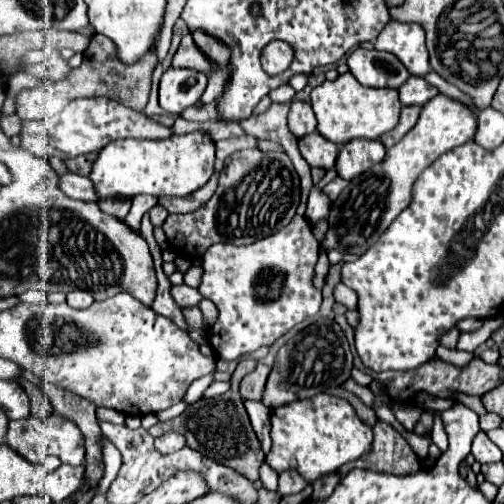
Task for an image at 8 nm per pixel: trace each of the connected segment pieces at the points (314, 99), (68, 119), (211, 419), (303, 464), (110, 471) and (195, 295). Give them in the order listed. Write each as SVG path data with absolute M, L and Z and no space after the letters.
M351 73L339 75L335 81L325 81L311 93L311 105L317 115L317 131L337 143L339 147L351 139L379 139L391 131L399 121L399 95L395 89L369 89L363 87Z
M93 97L93 99L75 99L71 101L57 117L45 121L23 121L21 127L21 149L33 153L35 157L59 157L73 159L77 155L85 155L91 151L101 151L111 141L117 139L165 139L173 135L171 127L165 127L159 121L149 119L145 113L137 113L113 99Z
M241 359L235 373L233 373L233 383L231 389L215 399L199 399L197 403L189 405L179 417L171 421L171 431L185 435L187 445L199 453L203 453L209 459L215 459L237 473L245 475L251 481L259 479L259 467L265 459L265 453L261 451L261 443L249 423L249 415L243 407L243 399L239 395L239 381L243 375L253 371L257 361L253 359Z
M319 393L311 399L295 401L271 411L271 439L273 445L267 453L267 463L275 473L297 469L305 481L313 483L323 475L335 473L343 463L369 453L373 431L357 417L355 409L345 399Z
M104 436L101 438L101 447L103 449L105 473L103 479L100 481L98 492L105 494L117 476L121 467L122 457L118 449Z
M185 283L179 285L179 287L171 287L171 295L173 295L173 299L177 301L179 307L197 305L197 303L203 299L203 295L201 295L197 289L193 289L193 287L185 285Z

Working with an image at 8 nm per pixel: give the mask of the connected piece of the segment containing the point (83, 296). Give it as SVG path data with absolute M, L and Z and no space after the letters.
M71 291L67 293L67 303L75 309L87 309L89 305L93 305L93 297L87 291Z

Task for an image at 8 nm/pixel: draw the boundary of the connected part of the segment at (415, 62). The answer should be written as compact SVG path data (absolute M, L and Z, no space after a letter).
M391 19L377 35L375 49L393 53L411 75L425 77L429 73L429 55L421 25L407 25Z

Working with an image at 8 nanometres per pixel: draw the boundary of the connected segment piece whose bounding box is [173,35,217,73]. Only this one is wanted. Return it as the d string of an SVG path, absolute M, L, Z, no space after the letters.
M185 35L179 45L179 51L173 57L173 67L191 67L203 73L213 73L213 67L217 65L209 63L205 55L201 55L201 49L195 47L195 41L191 35Z

